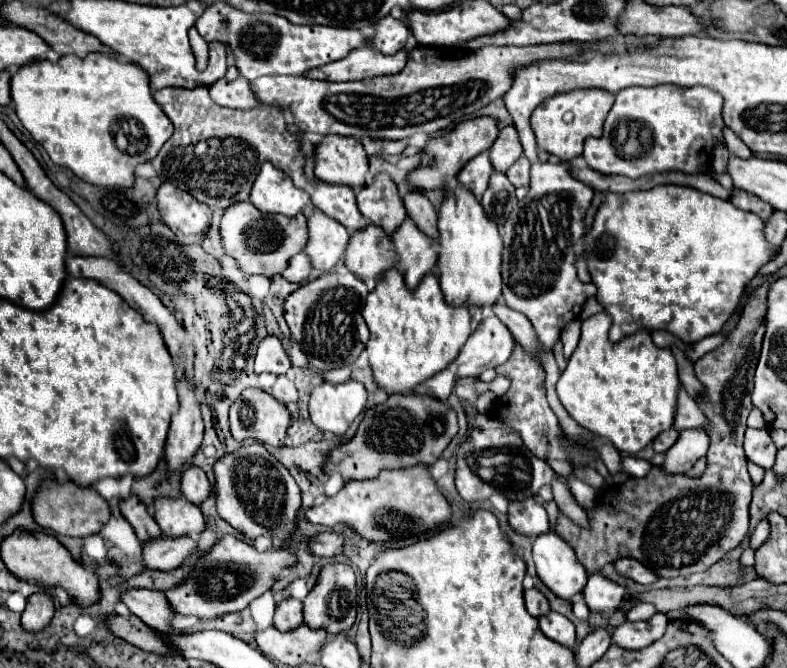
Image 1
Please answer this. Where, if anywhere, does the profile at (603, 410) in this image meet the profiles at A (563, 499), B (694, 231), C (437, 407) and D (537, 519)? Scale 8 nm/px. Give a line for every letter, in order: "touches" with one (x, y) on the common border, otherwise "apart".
A: apart
B: touches (622, 337)
C: apart
D: apart

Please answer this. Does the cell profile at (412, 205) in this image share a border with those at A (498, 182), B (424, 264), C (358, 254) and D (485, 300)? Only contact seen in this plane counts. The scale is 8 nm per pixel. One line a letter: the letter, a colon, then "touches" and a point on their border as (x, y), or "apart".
A: apart
B: touches (420, 229)
C: apart
D: touches (437, 226)

